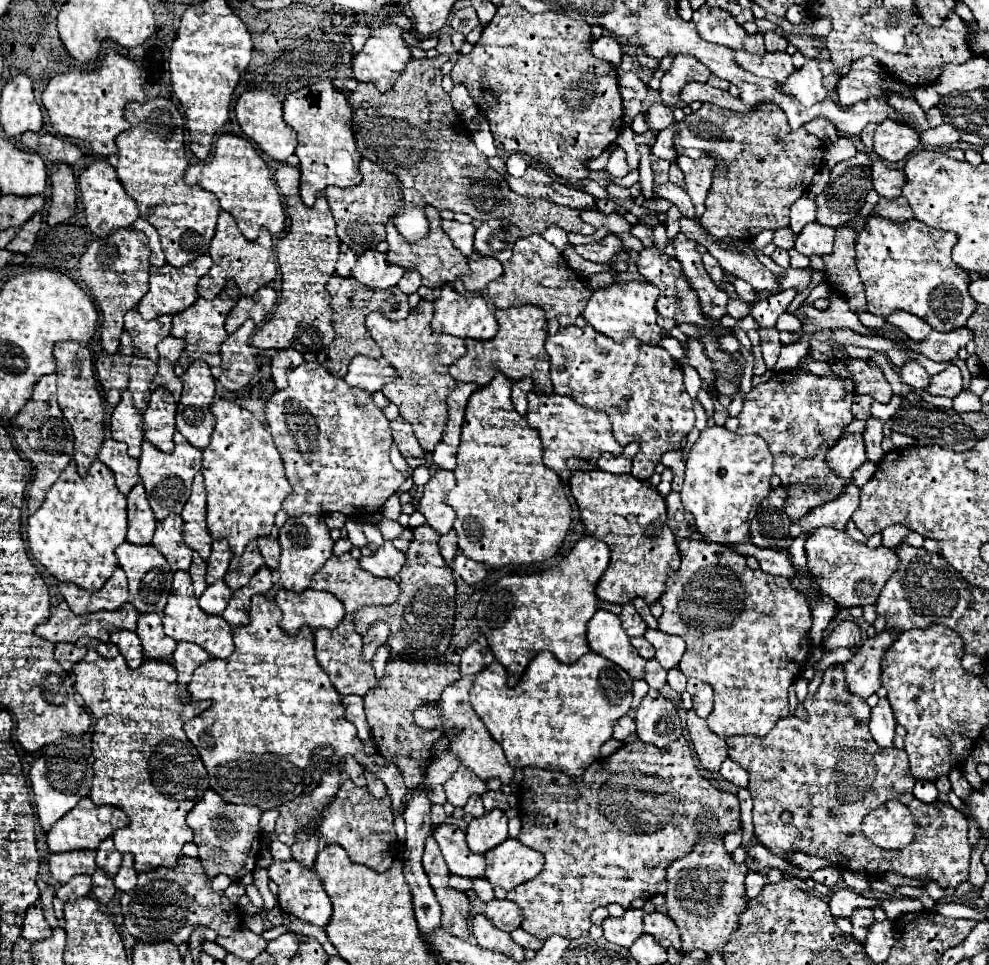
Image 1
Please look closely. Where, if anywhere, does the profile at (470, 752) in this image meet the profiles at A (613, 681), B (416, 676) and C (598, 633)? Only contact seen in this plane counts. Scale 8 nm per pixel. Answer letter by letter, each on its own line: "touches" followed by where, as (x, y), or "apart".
A: touches (486, 728)
B: touches (432, 702)
C: apart

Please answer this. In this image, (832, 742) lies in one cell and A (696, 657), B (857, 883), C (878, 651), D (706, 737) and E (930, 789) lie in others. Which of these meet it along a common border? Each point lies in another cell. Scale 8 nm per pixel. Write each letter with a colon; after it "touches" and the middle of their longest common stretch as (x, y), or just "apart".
A: touches (759, 735)
B: touches (855, 872)
C: touches (847, 685)
D: touches (728, 748)
E: touches (919, 798)

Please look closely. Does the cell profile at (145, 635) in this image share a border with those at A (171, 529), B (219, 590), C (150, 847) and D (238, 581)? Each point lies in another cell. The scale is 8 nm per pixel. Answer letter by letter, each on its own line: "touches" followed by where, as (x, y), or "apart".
A: apart
B: apart
C: touches (157, 659)
D: apart

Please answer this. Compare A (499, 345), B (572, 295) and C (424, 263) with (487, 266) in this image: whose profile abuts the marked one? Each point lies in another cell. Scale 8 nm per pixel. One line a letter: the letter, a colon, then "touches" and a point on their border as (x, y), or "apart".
A: apart
B: touches (495, 278)
C: touches (469, 270)

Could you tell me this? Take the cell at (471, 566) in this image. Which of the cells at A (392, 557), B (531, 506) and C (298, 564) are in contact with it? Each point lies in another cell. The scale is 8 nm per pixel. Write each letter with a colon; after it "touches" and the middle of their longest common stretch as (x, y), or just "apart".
A: apart
B: touches (473, 560)
C: apart

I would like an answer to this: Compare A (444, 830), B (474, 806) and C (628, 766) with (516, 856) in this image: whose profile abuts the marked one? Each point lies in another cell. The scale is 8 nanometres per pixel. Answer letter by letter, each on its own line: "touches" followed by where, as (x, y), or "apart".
A: touches (487, 865)
B: apart
C: touches (542, 866)

